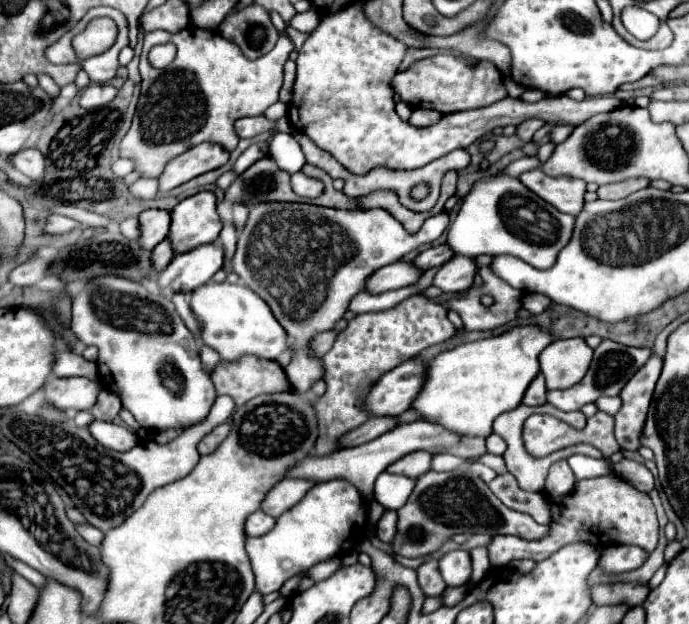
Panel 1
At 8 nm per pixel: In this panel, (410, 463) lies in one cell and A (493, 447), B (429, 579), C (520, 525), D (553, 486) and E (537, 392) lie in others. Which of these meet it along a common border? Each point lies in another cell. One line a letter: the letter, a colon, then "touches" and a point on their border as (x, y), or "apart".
A: apart
B: apart
C: touches (423, 473)
D: apart
E: apart

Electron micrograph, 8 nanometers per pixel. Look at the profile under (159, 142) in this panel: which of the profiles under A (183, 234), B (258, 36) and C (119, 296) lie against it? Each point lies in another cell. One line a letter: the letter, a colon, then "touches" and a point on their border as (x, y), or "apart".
A: apart
B: touches (240, 48)
C: apart

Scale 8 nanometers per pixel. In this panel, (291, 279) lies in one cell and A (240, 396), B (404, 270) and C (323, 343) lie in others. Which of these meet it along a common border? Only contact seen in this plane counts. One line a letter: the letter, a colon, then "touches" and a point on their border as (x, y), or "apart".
A: touches (287, 377)
B: touches (377, 269)
C: touches (311, 340)

